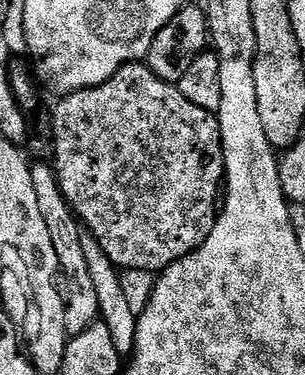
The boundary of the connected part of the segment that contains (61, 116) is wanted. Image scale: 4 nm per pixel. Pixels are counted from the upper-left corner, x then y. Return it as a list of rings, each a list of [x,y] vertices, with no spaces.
[[[142,62],[125,64],[108,82],[95,88],[85,88],[79,92],[73,92],[71,96],[63,96],[55,104],[58,105],[54,108],[52,167],[57,175],[58,185],[64,194],[66,203],[70,205],[71,212],[80,221],[81,227],[89,235],[94,236],[96,242],[100,244],[100,250],[104,250],[104,254],[108,256],[115,268],[119,270],[131,268],[161,274],[176,261],[190,256],[207,240],[208,234],[214,228],[217,220],[216,196],[222,190],[225,181],[223,146],[217,115],[192,106],[192,102],[185,100],[175,85],[165,84],[164,81],[156,78],[156,74],[152,74],[152,70]]]

